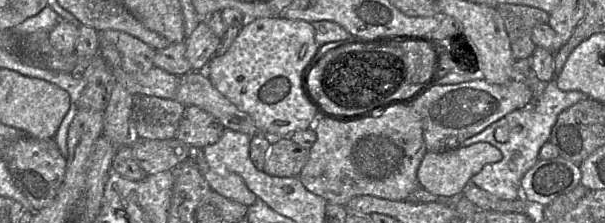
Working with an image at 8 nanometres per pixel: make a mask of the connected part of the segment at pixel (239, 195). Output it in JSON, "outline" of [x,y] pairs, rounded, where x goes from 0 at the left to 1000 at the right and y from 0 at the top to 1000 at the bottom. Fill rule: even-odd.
{"outline":[[[317,677],[314,709],[324,713],[332,776],[350,857],[408,928],[415,924],[425,897],[423,874],[410,848],[405,816],[393,780],[377,776],[362,785],[354,776],[344,758],[332,704],[331,677]]]}

